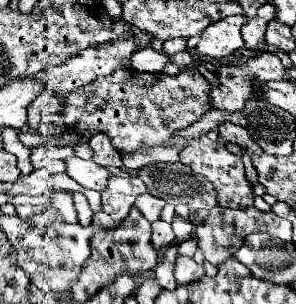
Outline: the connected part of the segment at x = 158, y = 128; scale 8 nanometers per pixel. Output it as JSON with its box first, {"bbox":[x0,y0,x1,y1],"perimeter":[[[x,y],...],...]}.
{"bbox":[38,66,208,154],"perimeter":[[[126,66],[72,92],[56,94],[42,108],[38,132],[54,136],[68,126],[78,128],[86,138],[96,132],[106,132],[120,154],[134,154],[140,148],[164,144],[174,130],[186,128],[208,110],[208,80],[194,68],[184,66],[184,72],[168,76],[138,72]]]}

